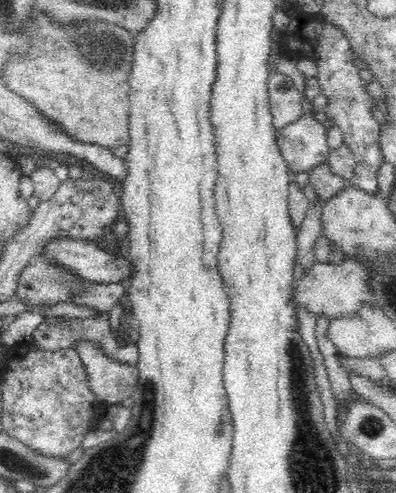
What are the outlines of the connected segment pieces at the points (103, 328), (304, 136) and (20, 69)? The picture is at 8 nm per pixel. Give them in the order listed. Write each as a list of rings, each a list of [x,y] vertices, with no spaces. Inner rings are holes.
[[[101,312],[94,318],[67,318],[67,316],[60,316],[67,320],[60,326],[47,325],[44,322],[40,324],[33,332],[33,342],[48,352],[56,352],[56,350],[64,350],[64,348],[74,347],[76,342],[80,340],[87,340],[99,346],[112,360],[119,360],[122,364],[129,364],[130,366],[137,366],[139,357],[139,350],[136,344],[122,345],[114,331],[110,328],[108,323],[109,312]]]
[[[303,114],[301,118],[284,126],[278,137],[279,149],[290,172],[311,171],[326,161],[328,147],[327,129],[314,119]]]
[[[44,14],[32,24],[34,44],[28,56],[14,56],[2,71],[4,84],[12,92],[26,98],[43,116],[60,126],[71,138],[80,142],[116,148],[128,145],[130,101],[129,74],[133,68],[135,36],[127,29],[108,23],[78,23],[78,28],[56,28]]]

